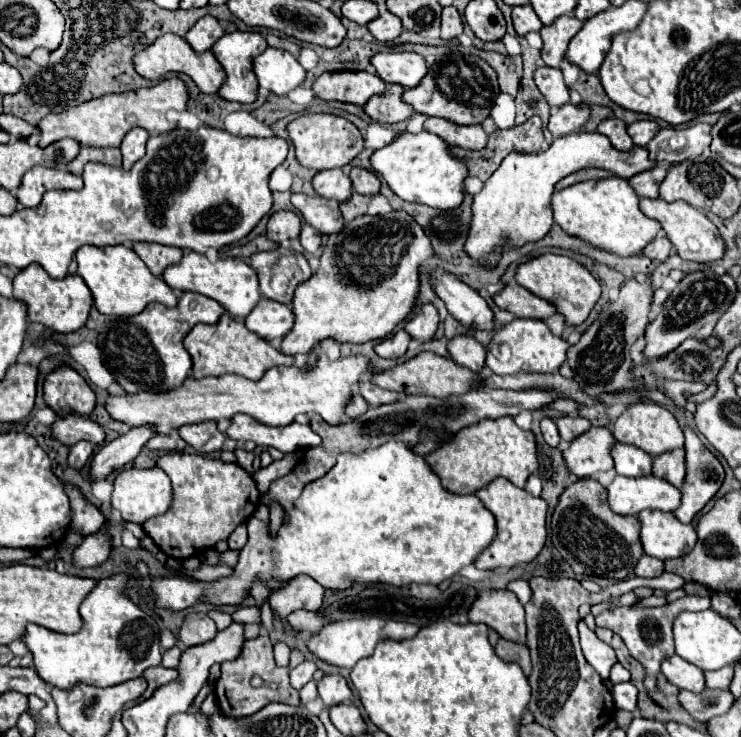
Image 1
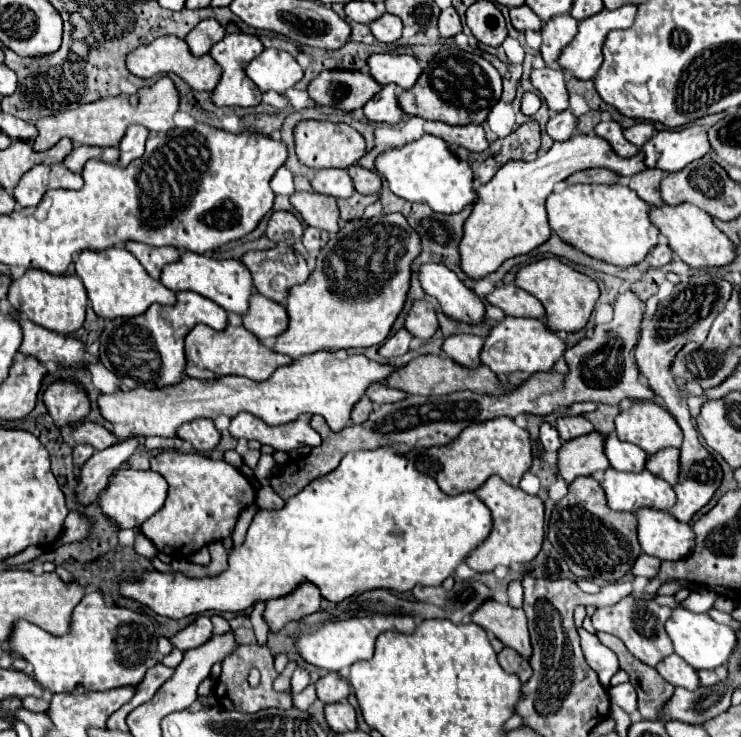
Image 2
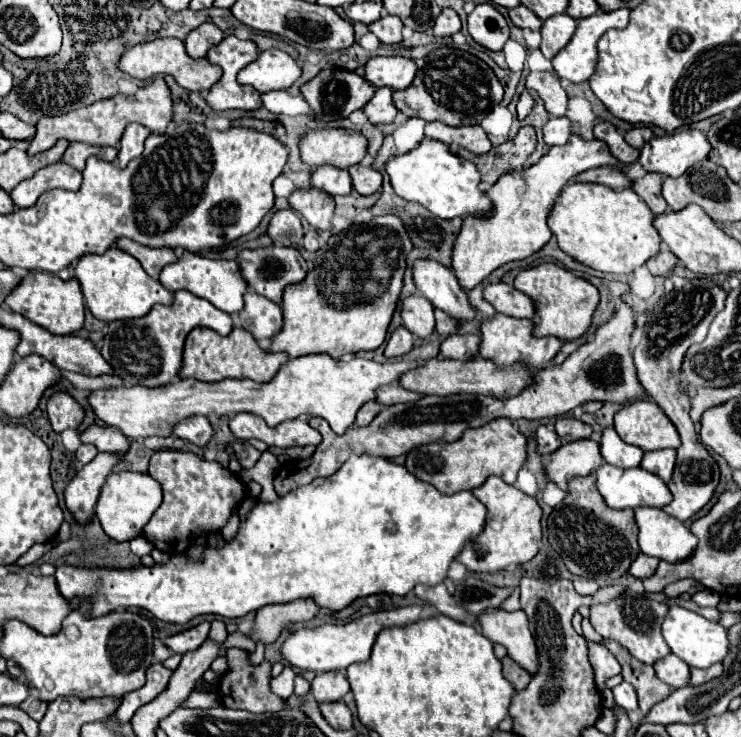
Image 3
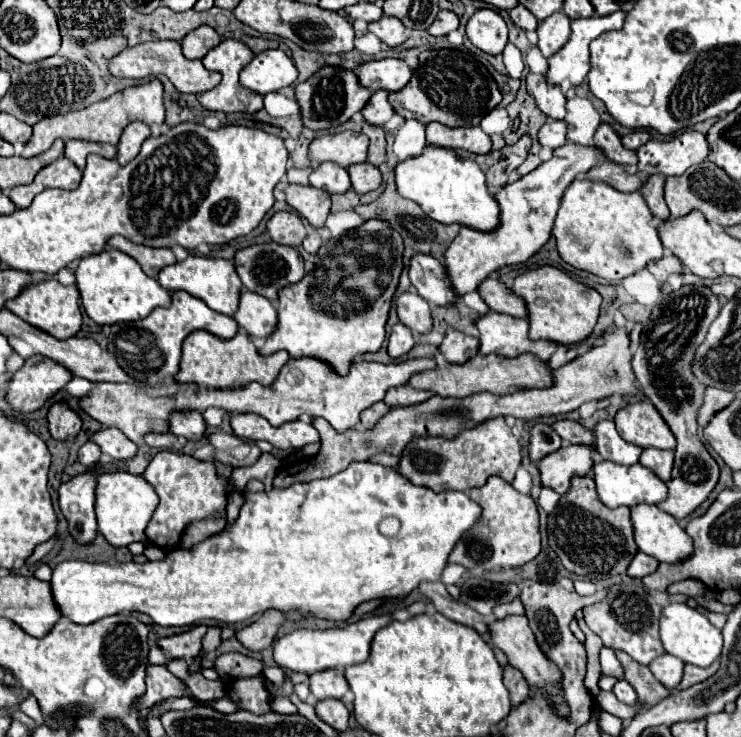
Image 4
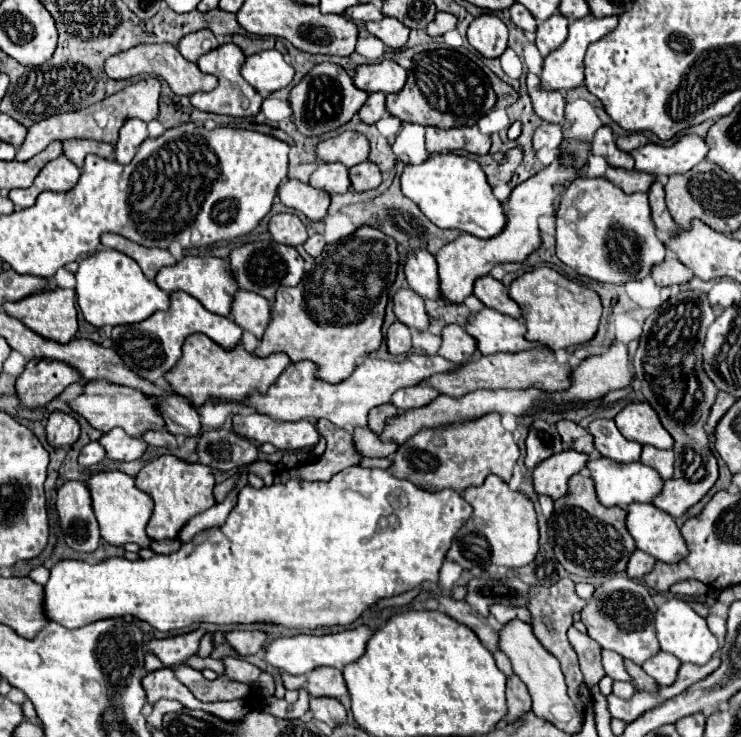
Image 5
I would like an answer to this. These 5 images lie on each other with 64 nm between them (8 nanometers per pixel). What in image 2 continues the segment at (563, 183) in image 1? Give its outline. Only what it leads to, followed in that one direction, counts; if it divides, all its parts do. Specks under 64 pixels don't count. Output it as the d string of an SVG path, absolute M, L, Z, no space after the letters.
M592 168L592 170L582 170L572 174L566 184L578 184L578 182L598 182L598 184L618 184L620 176L612 170L606 168Z

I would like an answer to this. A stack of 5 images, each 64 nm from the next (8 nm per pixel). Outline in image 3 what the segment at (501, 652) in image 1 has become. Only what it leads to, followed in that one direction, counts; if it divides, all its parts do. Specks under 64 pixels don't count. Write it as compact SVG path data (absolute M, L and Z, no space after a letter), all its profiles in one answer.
M508 656L502 660L502 668L504 668L504 678L514 686L516 692L524 690L524 688L530 684L530 680L532 680L532 676L530 676L528 672L524 672L524 668L520 668L520 666L518 666L514 660L510 660Z

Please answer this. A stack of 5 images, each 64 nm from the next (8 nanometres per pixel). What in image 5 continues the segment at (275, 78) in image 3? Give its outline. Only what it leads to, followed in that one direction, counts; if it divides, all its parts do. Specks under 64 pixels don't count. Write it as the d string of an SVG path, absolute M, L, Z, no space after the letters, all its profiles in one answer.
M264 50L248 56L240 68L240 74L256 92L266 96L288 86L294 78L294 68L284 62L278 50Z

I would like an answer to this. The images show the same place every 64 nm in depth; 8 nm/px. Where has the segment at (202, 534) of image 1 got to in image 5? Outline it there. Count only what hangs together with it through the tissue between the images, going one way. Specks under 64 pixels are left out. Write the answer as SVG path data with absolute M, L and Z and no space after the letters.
M160 456L150 464L146 464L136 476L136 488L146 492L154 500L154 510L146 524L146 534L152 540L176 538L180 528L190 518L216 504L212 496L214 488L212 470L202 464L188 464L184 460L178 460L176 456Z

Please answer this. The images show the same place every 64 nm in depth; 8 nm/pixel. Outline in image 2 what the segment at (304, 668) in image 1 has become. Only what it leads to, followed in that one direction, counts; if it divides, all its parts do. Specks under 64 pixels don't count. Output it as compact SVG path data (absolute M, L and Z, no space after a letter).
M296 668L294 676L292 676L292 692L302 692L308 684L310 684L308 672L302 670L302 668Z

